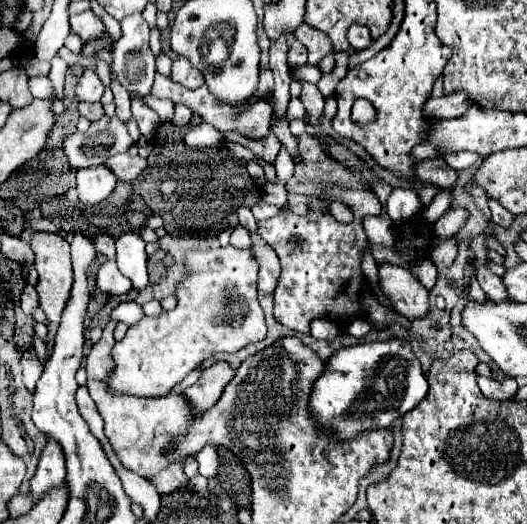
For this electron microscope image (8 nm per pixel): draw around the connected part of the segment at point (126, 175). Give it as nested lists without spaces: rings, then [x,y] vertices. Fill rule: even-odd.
[[[130,153],[114,155],[106,161],[106,167],[110,167],[112,173],[116,173],[120,181],[128,181],[128,183],[132,183],[147,166],[147,159],[138,155],[130,155]]]

